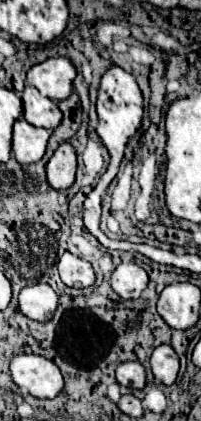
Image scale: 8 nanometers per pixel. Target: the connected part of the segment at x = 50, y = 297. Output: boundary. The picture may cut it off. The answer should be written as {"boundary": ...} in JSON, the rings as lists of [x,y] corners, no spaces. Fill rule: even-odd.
{"boundary":[[[36,283],[28,285],[20,291],[20,311],[34,321],[48,321],[52,319],[58,303],[58,295],[48,283]]]}

